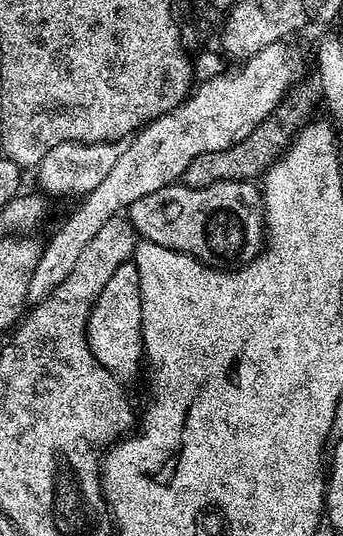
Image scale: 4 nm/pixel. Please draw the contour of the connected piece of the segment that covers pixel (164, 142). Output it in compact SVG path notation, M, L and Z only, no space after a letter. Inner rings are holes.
M286 41L265 46L265 50L261 50L238 67L241 69L237 72L229 70L224 74L215 75L212 80L200 83L184 100L182 106L174 108L169 114L158 116L156 120L144 124L138 132L134 133L130 141L132 144L120 151L113 170L109 170L109 174L101 178L101 186L97 186L82 197L78 201L79 209L52 234L51 241L43 244L43 253L33 270L33 278L29 278L28 301L32 305L41 303L53 290L57 290L57 286L61 286L61 282L65 282L65 278L69 278L69 274L73 274L73 266L77 266L77 258L81 258L81 250L89 246L97 230L101 230L101 226L109 222L109 218L130 209L131 204L137 202L137 198L145 198L145 194L153 194L153 190L161 190L167 184L176 183L189 166L189 162L193 162L193 158L232 148L237 142L249 138L249 134L253 134L253 130L257 130L257 126L261 126L261 122L265 122L265 118L269 118L275 112L276 106L280 104L294 83L292 80L299 68L299 60L287 51L287 46Z

